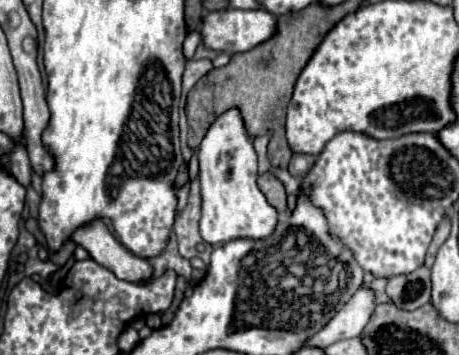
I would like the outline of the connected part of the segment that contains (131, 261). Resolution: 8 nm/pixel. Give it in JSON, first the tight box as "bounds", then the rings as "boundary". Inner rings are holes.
{"bounds":[70,220,152,280],"boundary":[[[92,220],[76,228],[70,240],[86,248],[92,260],[114,272],[120,280],[144,280],[152,276],[152,266],[148,260],[128,252],[100,220]]]}

